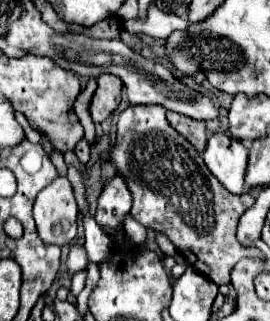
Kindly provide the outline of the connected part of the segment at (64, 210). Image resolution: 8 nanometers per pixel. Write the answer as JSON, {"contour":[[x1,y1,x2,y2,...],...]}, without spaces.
{"contour":[[58,176,38,194,34,204,34,220,44,242,58,246,70,244,76,236,76,216,78,206,68,178]]}

